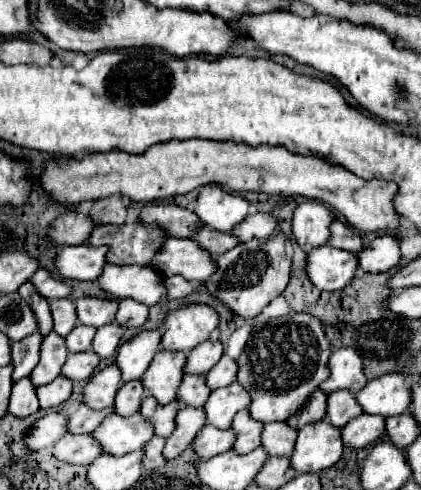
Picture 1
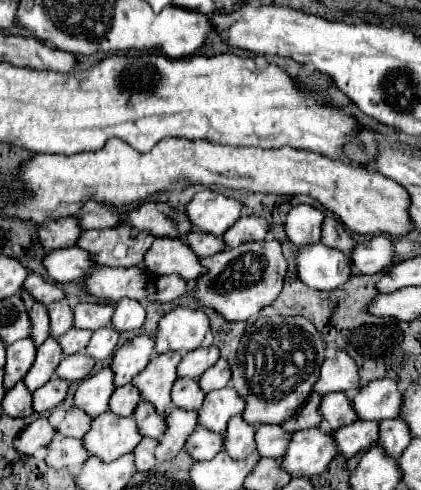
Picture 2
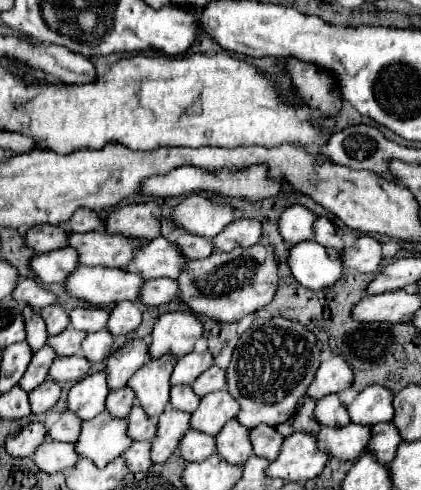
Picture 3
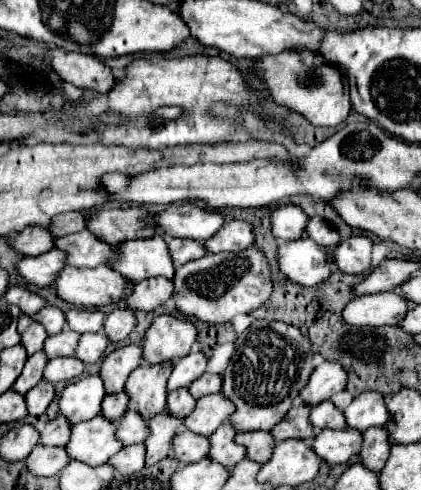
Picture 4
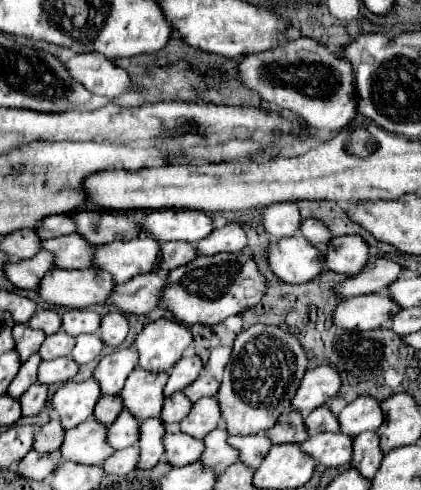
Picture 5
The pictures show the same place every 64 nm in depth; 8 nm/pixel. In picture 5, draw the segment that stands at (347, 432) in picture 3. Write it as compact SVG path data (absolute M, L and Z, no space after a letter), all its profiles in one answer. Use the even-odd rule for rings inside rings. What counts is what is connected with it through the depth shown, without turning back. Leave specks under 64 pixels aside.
M318 432L318 434L310 434L310 438L302 444L302 448L316 462L328 468L336 468L352 460L352 442L354 438L342 432Z

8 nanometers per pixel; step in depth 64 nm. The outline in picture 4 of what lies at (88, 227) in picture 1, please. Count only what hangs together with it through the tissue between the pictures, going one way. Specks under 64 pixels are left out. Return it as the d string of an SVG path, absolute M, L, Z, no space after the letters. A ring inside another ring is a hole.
M34 226L34 228L24 228L22 232L18 232L14 236L12 248L22 252L24 256L36 256L36 254L44 254L44 252L52 250L54 242L56 242L56 238L52 236L52 232L48 228Z

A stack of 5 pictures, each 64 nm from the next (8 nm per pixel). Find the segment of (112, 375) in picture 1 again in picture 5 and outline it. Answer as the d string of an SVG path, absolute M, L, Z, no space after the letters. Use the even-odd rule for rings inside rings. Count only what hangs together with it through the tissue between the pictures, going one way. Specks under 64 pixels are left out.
M94 378L84 382L66 382L54 394L52 406L58 410L62 426L68 430L94 414L94 406L100 396L100 384Z

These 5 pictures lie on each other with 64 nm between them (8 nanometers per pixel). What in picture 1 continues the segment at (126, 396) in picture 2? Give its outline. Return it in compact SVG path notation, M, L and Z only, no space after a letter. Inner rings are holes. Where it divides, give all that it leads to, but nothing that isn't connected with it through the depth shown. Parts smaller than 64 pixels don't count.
M130 380L126 384L122 384L120 392L116 394L116 414L120 416L132 416L136 412L140 412L140 404L144 398L144 384L142 380Z

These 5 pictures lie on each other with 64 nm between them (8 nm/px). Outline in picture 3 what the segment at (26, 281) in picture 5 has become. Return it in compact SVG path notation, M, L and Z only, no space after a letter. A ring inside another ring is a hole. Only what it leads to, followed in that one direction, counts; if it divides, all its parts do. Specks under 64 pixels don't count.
M60 248L52 250L46 254L38 254L32 258L32 270L38 280L44 284L54 284L54 282L66 282L66 278L80 266L78 252L72 248Z

